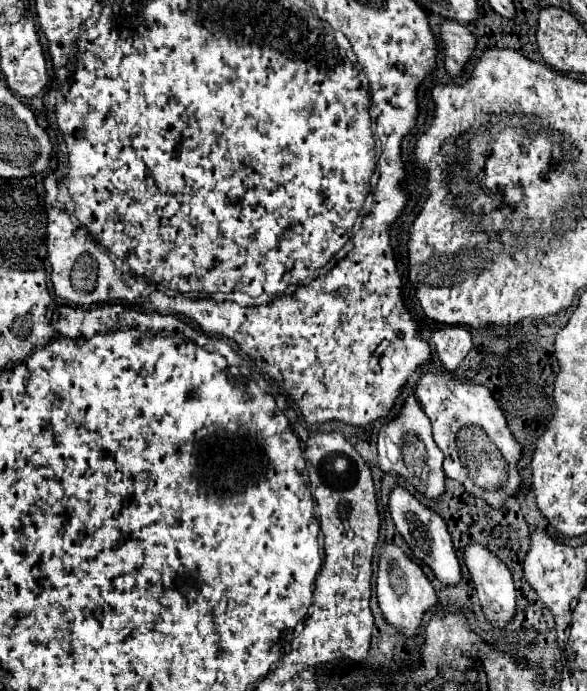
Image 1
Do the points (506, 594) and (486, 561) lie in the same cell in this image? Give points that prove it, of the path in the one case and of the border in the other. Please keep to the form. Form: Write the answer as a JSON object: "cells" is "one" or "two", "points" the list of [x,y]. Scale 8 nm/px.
{"cells":"one","points":[[498,576]]}

